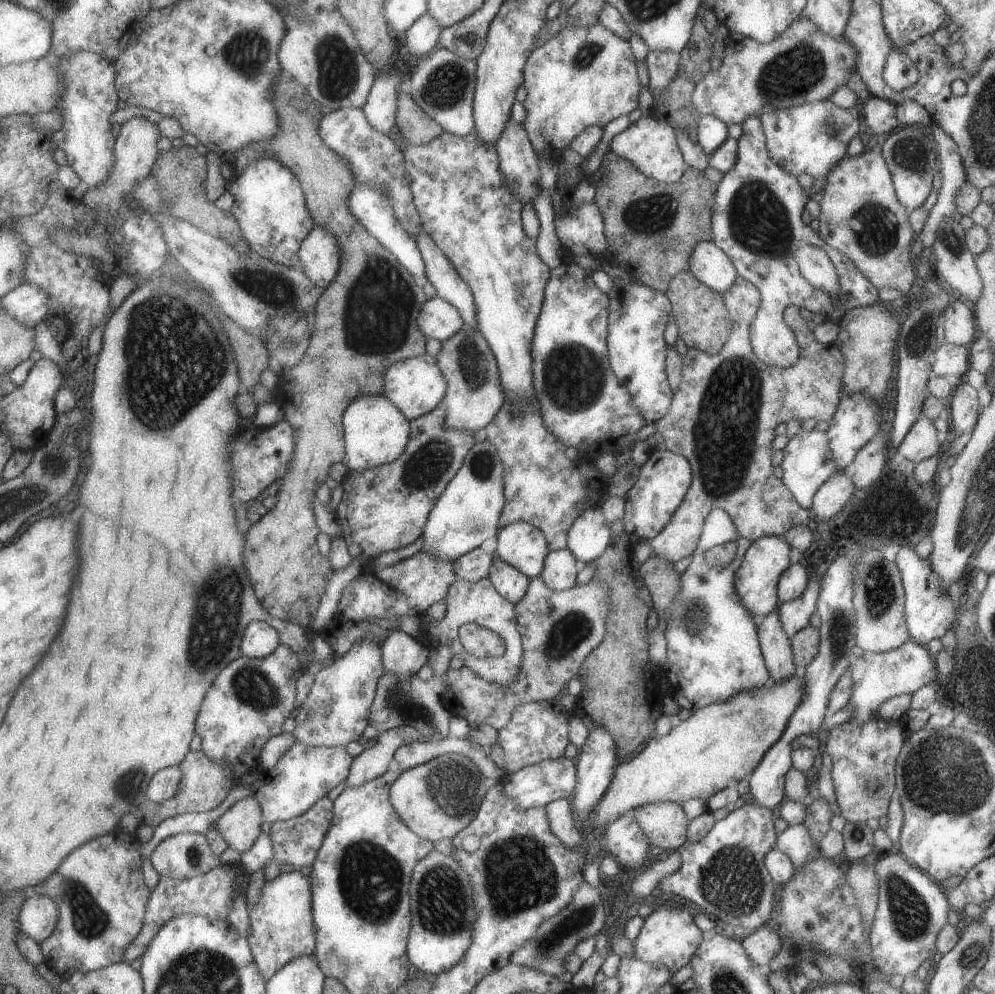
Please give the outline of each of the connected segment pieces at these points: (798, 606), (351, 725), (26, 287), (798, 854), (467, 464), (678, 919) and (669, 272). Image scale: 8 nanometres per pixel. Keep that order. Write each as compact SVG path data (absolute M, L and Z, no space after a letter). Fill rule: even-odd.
M810 576L805 590L797 598L777 606L780 625L788 639L808 625L811 614L816 612L819 589L819 576Z
M363 637L357 641L353 648L342 657L335 658L331 664L327 664L315 675L315 681L311 686L311 692L302 699L303 708L296 717L296 728L293 734L301 743L314 747L348 746L350 742L357 741L365 728L369 726L371 707L373 706L379 679L385 674L383 643L377 637Z
M23 283L9 292L9 294L6 294L1 300L4 309L17 318L21 324L33 327L37 326L41 321L47 322L48 314L50 313L50 294L46 293L46 290L39 285Z
M803 823L789 825L778 834L774 848L789 858L794 870L819 853Z
M486 438L468 452L460 472L437 501L425 527L421 551L456 561L485 540L498 536L505 505L504 462L497 445Z
M654 906L652 912L643 919L643 924L637 937L632 941L633 959L644 963L666 966L672 973L688 964L693 956L694 950L703 939L703 933L695 925L691 914L687 910L677 906L669 908L664 906Z
M609 150L602 158L602 163L599 168L592 175L591 182L595 187L595 194L592 198L598 207L600 207L601 214L603 215L604 221L604 234L607 238L607 252L605 252L605 260L608 261L613 266L619 266L623 268L635 281L645 283L648 287L653 287L655 290L665 292L667 290L669 281L681 271L688 270L688 258L692 248L699 241L711 241L711 223L710 216L712 213L712 206L714 203L714 194L716 191L716 184L709 181L703 171L695 170L693 167L687 166L683 171L683 174L679 177L679 180L674 183L658 183L655 182L652 178L649 178L641 174L641 171L637 170L637 167L632 162L629 162L627 159L618 157L616 154L613 154L613 151ZM668 239L672 241L672 247L666 249L662 245L662 241Z

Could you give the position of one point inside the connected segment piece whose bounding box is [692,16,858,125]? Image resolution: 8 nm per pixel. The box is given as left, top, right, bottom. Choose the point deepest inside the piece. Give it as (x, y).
(802, 64)

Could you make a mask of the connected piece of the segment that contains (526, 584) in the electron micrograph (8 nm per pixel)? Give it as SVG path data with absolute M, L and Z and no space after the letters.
M496 556L490 576L492 583L505 598L518 603L525 598L531 584L530 576Z

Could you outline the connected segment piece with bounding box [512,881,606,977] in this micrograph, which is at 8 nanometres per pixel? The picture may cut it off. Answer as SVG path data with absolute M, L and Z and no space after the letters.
M585 881L575 893L574 901L564 908L558 915L546 920L537 930L537 934L523 948L512 956L512 962L518 965L541 969L543 972L556 977L565 972L564 960L571 952L576 950L579 941L602 931L605 914L601 905L601 896L597 887L589 886Z

